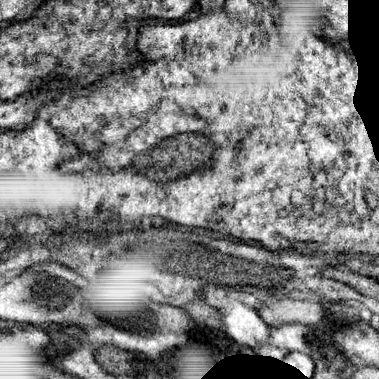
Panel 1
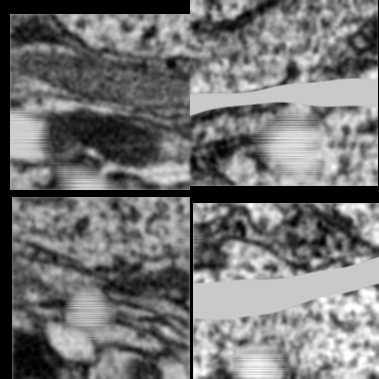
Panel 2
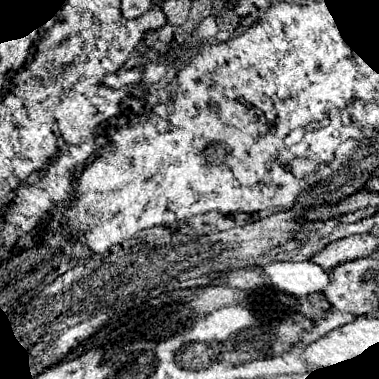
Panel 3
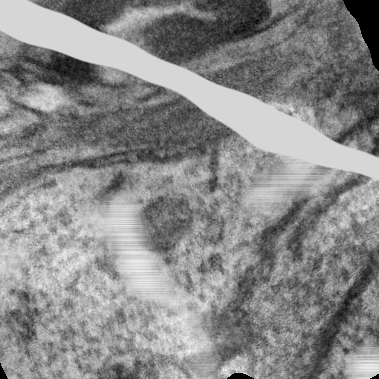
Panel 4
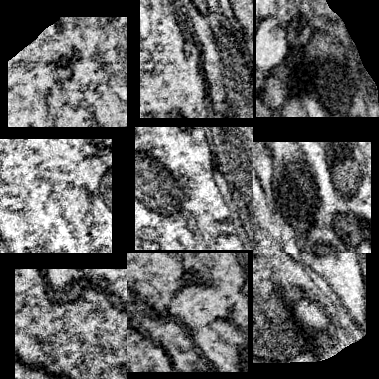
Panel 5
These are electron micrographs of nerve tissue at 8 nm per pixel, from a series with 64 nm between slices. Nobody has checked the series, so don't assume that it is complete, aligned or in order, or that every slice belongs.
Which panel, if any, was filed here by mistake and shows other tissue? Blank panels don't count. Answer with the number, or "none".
none

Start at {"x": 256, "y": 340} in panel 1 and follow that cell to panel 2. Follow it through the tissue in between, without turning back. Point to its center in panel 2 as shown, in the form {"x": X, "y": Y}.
{"x": 74, "y": 344}

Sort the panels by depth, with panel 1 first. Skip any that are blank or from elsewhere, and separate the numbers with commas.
1, 5, 4, 2, 3

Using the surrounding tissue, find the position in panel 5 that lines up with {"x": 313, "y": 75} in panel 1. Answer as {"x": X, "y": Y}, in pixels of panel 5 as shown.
{"x": 21, "y": 114}

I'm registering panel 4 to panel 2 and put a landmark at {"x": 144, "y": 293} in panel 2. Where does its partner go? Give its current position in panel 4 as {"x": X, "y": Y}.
{"x": 17, "y": 175}

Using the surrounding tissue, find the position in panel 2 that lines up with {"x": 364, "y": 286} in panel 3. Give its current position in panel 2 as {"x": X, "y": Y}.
{"x": 120, "y": 373}

